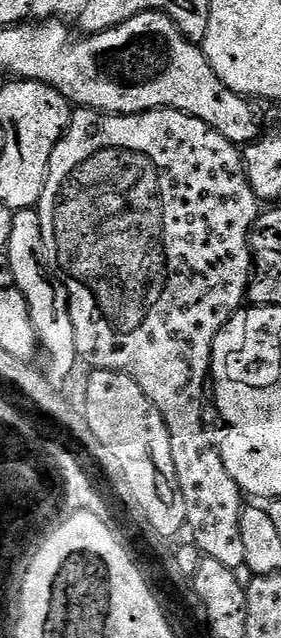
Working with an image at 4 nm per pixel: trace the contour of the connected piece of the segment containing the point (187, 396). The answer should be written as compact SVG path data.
M78 107L70 114L70 125L66 132L62 134L62 138L56 143L56 147L52 151L52 159L48 167L48 175L44 183L44 195L40 195L37 206L40 215L40 227L44 235L44 251L46 258L50 261L50 270L54 273L54 277L66 292L70 294L72 302L72 316L74 318L74 326L76 327L76 347L78 348L79 358L83 362L87 361L90 367L94 369L114 369L118 373L128 375L140 387L140 391L144 391L144 395L148 395L148 399L156 407L156 411L160 411L160 415L164 419L164 423L168 427L168 435L172 439L172 463L176 463L176 479L180 479L180 491L184 495L184 507L186 508L186 529L194 532L192 537L193 544L197 545L199 550L205 556L217 559L219 563L224 563L224 567L238 571L245 566L244 559L244 542L240 535L240 515L244 508L244 494L242 488L236 483L236 479L232 479L232 475L228 475L228 467L224 467L224 459L222 458L222 450L210 438L210 433L206 430L206 421L202 418L202 400L208 397L208 378L211 376L210 360L212 359L212 347L216 343L216 335L220 335L220 331L224 326L240 312L247 304L248 294L250 291L250 282L252 280L252 254L250 251L250 230L254 228L254 222L260 216L260 202L257 195L252 191L252 183L246 174L246 163L244 153L239 146L233 145L228 139L224 139L224 135L220 135L220 131L216 131L212 127L208 127L208 123L204 123L200 119L196 119L187 113L181 113L175 109L149 109L146 113L102 113L99 109L89 107Z

